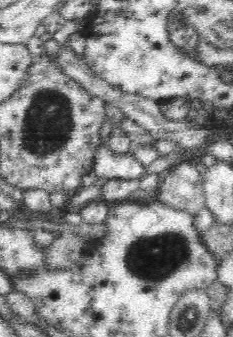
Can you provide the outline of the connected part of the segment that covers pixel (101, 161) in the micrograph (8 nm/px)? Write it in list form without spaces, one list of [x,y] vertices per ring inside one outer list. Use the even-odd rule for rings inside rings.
[[[102,143],[94,155],[92,171],[103,179],[141,180],[150,169],[136,160],[132,152],[118,154],[112,151],[107,144]]]

